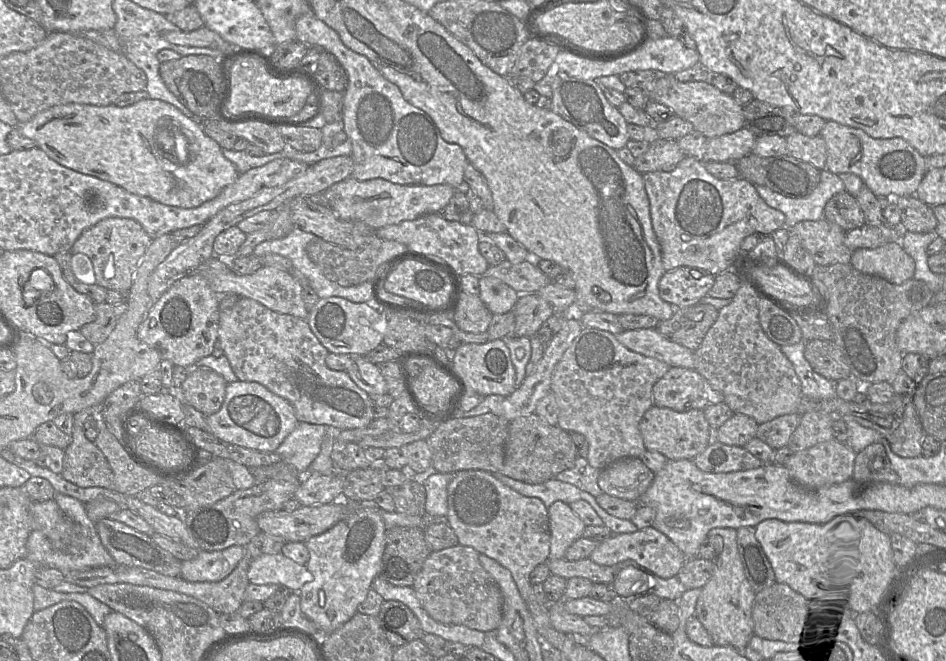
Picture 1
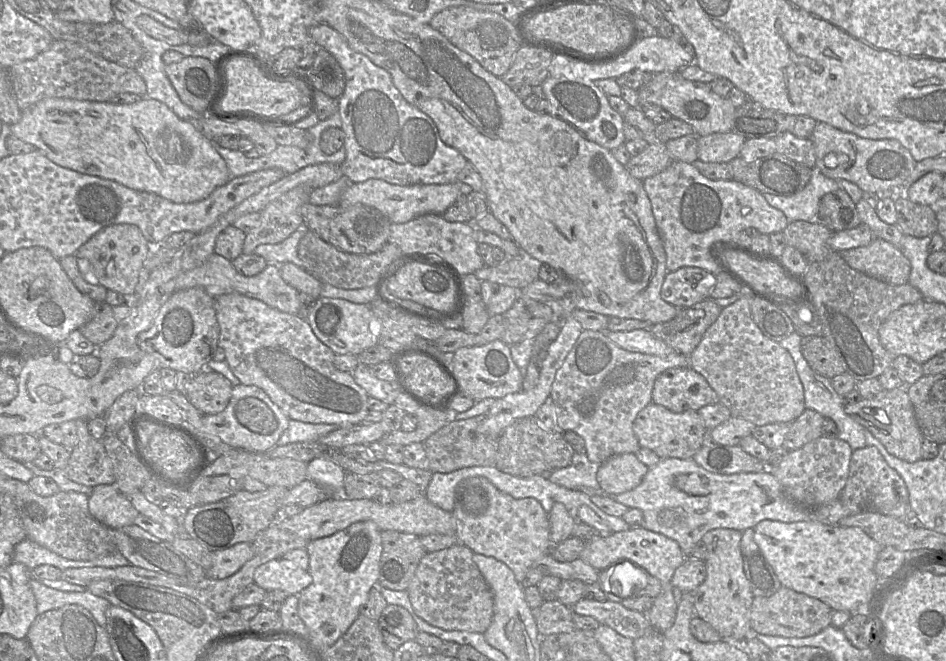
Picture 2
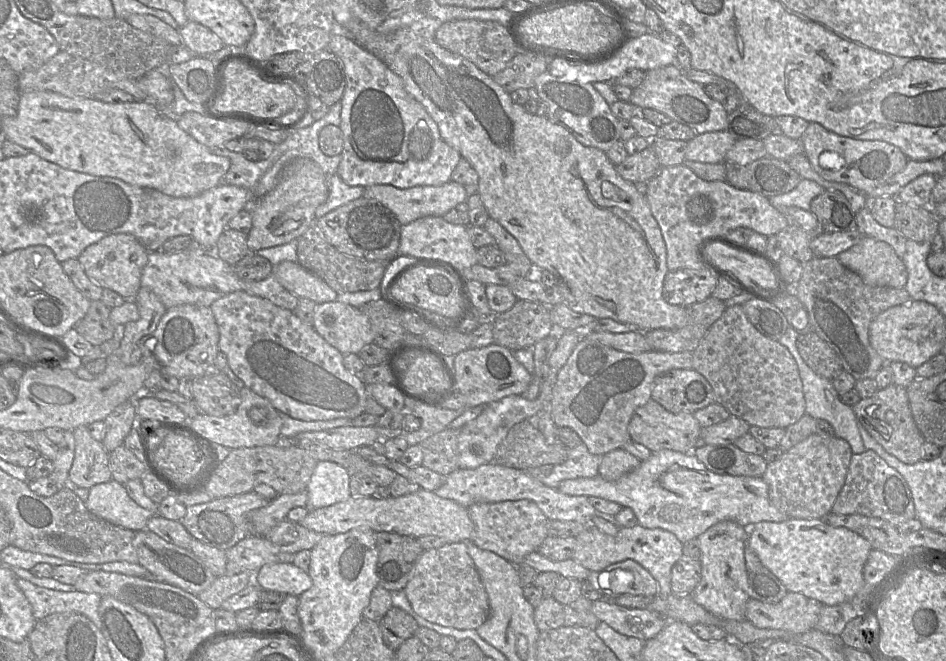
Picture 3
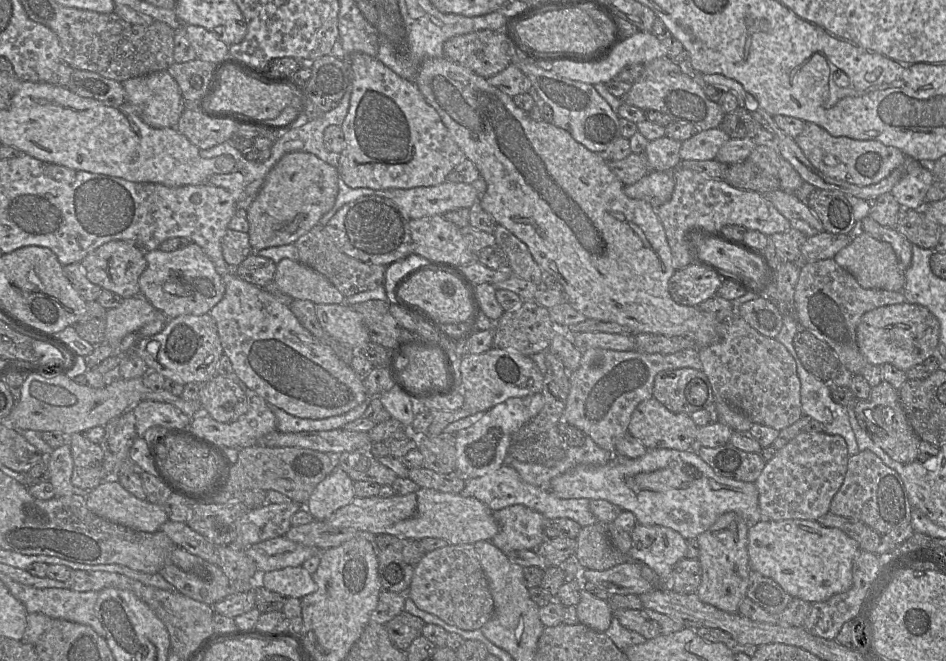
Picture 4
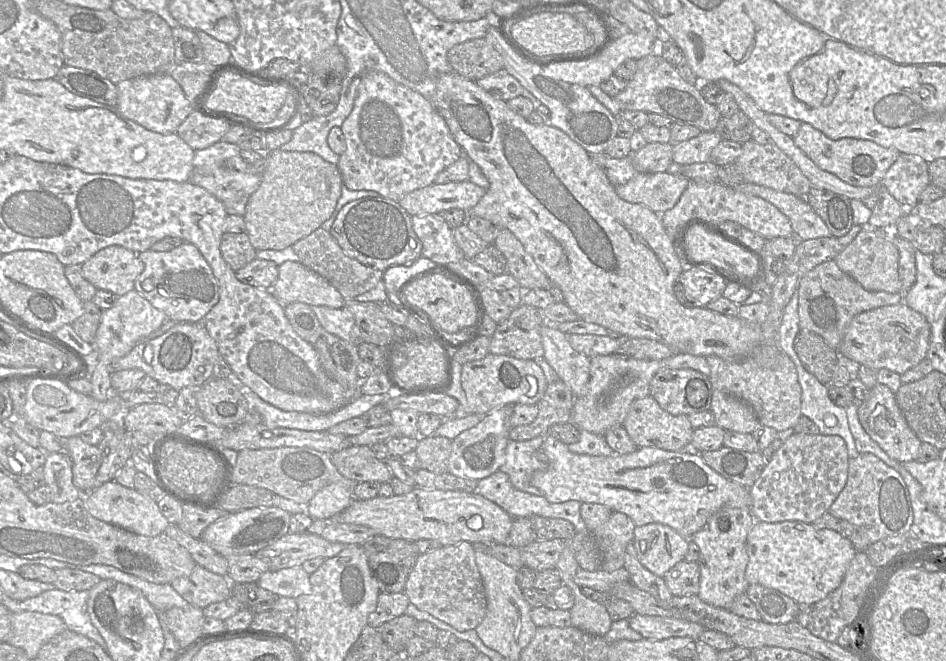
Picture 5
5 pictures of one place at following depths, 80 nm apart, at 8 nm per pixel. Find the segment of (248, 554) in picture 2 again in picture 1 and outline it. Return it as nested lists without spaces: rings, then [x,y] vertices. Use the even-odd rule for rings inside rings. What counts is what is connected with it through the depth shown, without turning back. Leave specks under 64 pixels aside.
[[[234,545],[224,550],[204,551],[191,559],[182,561],[180,577],[190,582],[217,582],[227,577],[245,554],[245,546]]]

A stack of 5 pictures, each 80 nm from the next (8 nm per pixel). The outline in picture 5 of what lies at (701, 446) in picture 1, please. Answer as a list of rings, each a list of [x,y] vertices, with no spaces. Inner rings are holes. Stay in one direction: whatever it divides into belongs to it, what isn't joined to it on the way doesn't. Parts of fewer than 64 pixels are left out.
[[[650,395],[631,404],[623,427],[638,448],[667,451],[681,451],[694,430],[687,416],[669,414]]]

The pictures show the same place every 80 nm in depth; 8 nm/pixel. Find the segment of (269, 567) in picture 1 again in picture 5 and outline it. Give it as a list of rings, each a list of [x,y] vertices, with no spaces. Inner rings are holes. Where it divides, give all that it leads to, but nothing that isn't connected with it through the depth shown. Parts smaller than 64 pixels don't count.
[[[302,566],[267,571],[260,576],[258,584],[278,597],[294,599],[302,594],[310,594],[312,590],[310,575]]]

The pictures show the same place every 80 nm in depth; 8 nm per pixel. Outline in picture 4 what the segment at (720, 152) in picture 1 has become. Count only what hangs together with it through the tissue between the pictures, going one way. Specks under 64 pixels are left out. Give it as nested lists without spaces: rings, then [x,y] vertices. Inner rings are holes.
[[[721,128],[697,131],[681,144],[681,160],[713,160],[720,147],[730,139]]]

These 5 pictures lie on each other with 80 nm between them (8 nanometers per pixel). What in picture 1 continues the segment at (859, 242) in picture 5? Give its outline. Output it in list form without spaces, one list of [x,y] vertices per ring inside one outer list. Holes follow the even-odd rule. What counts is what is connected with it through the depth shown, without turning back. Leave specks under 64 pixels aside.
[[[890,241],[875,248],[858,248],[852,251],[850,264],[862,273],[881,277],[893,284],[912,279],[915,271],[913,258],[903,249],[900,241]]]

